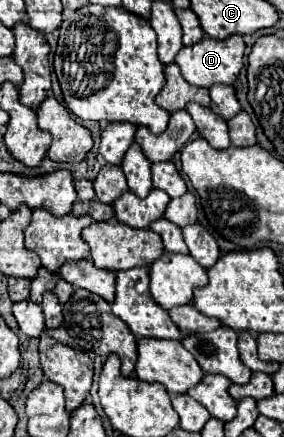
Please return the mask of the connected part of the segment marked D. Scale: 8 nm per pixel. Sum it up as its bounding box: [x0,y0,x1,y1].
[176,34,244,88]

